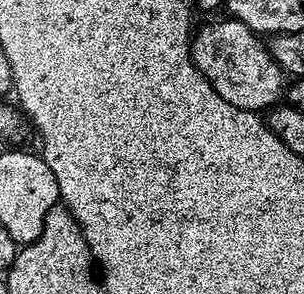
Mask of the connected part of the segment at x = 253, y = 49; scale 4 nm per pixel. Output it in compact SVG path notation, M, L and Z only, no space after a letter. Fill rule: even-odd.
M223 18L223 23L210 23L207 27L199 26L192 36L190 45L190 56L194 58L196 69L220 93L224 103L236 105L238 111L252 111L255 113L265 112L267 109L275 106L278 99L283 98L284 92L288 87L288 76L285 71L276 65L276 61L270 55L270 48L248 25L237 23L235 19Z

